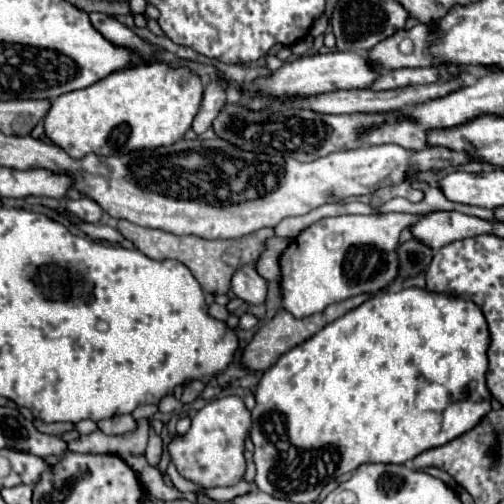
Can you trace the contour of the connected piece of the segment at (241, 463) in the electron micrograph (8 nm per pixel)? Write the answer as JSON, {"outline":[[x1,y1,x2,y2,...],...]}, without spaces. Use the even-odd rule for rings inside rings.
{"outline":[[229,395,209,401,191,419,191,429,185,437,173,437,169,443,171,461,177,471,203,487,225,487,235,485,245,473,245,437,251,431,251,411,245,407,241,397]]}

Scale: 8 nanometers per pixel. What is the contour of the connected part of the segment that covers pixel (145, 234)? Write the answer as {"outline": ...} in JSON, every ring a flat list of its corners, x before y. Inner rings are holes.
{"outline":[[121,219,119,225,117,225,119,233,133,241,133,245,145,253,147,257,151,259,175,259,175,261,181,261,185,267,189,267,189,271,193,273,193,277,199,281,199,285,203,287,203,291,207,293,213,293,213,295,221,295,221,293,227,293,229,287,231,287,231,277,233,273,243,265,243,257,247,257,247,263,253,263,255,259,255,253,253,253,253,247,259,247,259,253,263,251,263,241,273,237,273,229,259,229,257,233,251,233,249,237,239,237,239,239,233,239,233,241,205,241,201,237,177,237,173,233,165,233,165,231,159,231,159,229,149,229,149,227,139,227,131,221,125,221],[225,251,237,251,237,257,239,261,237,263,225,263,223,261,223,255]]}

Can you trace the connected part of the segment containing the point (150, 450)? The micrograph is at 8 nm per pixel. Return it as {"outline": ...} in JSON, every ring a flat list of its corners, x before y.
{"outline":[[151,431,149,433,149,445,147,445,147,451,145,451,145,457,147,457,149,465,157,467,159,461,161,461,161,455,163,455,163,441,155,431]]}

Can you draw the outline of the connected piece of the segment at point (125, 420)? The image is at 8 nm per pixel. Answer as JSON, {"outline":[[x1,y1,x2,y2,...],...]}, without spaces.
{"outline":[[117,415,117,417,109,417,109,419,102,420,97,423,98,428,107,433,107,435,121,435,127,431,133,431,135,419,131,415]]}

